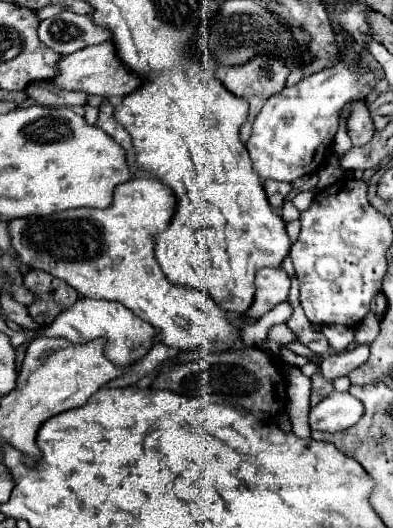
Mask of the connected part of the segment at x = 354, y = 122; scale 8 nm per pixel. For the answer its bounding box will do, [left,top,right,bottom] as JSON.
[347,101,377,147]

